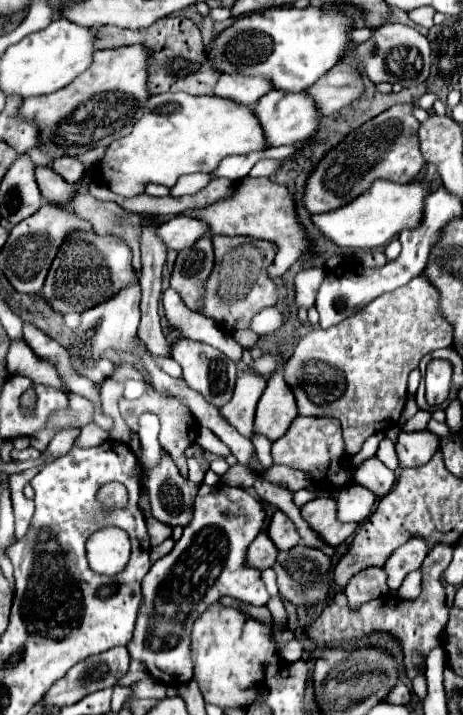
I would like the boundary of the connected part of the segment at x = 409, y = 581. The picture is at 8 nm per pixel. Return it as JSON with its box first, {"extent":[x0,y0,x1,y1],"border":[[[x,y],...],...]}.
{"extent":[398,570,422,600],"border":[[[420,570],[410,572],[398,590],[398,596],[404,598],[404,600],[414,600],[418,598],[418,594],[420,594],[420,576],[422,576]]]}

